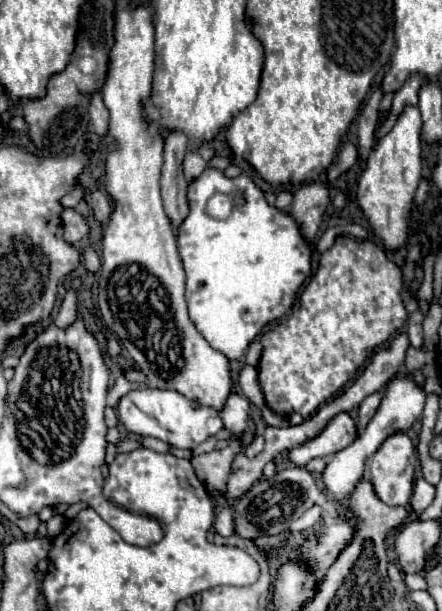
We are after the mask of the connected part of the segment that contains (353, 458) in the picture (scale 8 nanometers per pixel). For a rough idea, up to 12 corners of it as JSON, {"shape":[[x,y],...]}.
{"shape":[[400,374],[376,416],[322,472],[326,494],[350,498],[366,460],[422,416],[424,390]]}

